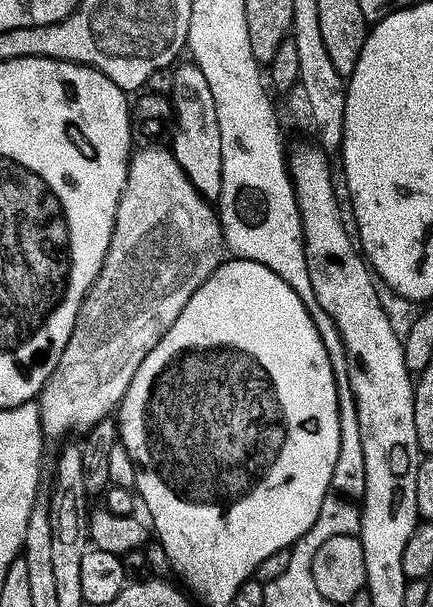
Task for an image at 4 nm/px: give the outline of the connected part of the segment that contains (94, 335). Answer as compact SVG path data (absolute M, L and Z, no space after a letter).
M163 146L136 151L126 169L127 185L119 199L109 254L79 312L73 338L38 397L48 441L59 436L51 421L55 404L63 408L75 404L71 428L81 434L116 415L141 362L181 318L189 298L225 262L223 221L218 211L178 164L172 149L159 147Z

